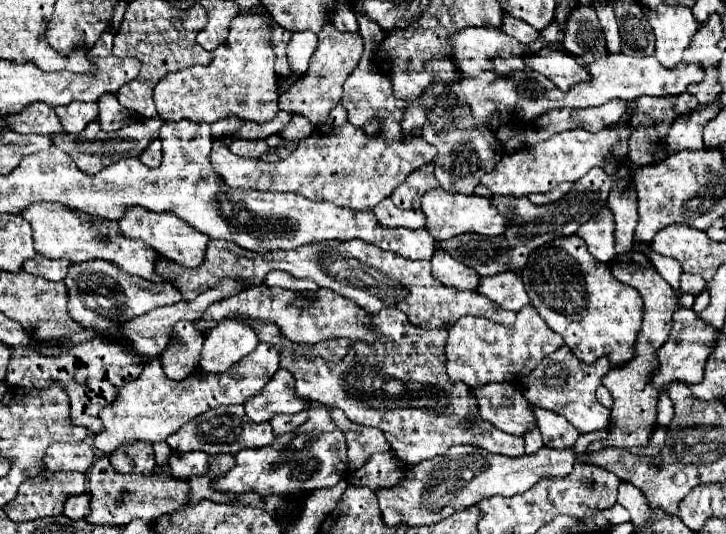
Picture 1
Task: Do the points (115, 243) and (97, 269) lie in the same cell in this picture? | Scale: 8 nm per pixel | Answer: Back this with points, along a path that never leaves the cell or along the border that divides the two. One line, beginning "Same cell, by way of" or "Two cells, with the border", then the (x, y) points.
Two cells, with the border (70, 264), (82, 263), (86, 260), (104, 259), (115, 263), (115, 265), (118, 265), (123, 271), (131, 275), (155, 282)

